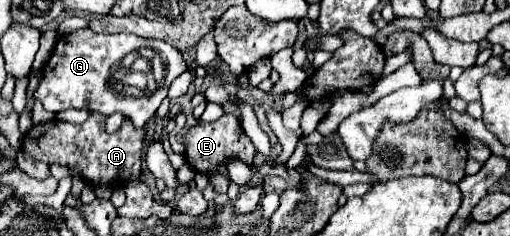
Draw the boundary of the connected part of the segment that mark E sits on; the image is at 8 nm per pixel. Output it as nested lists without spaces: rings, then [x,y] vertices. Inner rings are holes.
[[[222,115],[220,119],[216,119],[212,123],[200,123],[192,129],[188,129],[184,145],[186,145],[188,165],[200,173],[208,173],[208,171],[216,169],[226,159],[240,159],[250,165],[256,155],[256,149],[254,149],[250,137],[242,131],[242,125],[236,115]]]

